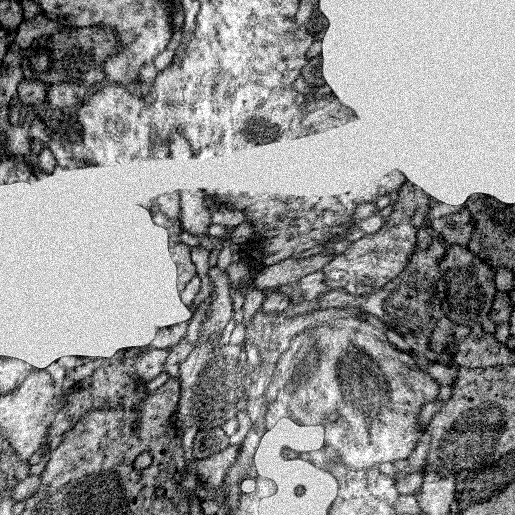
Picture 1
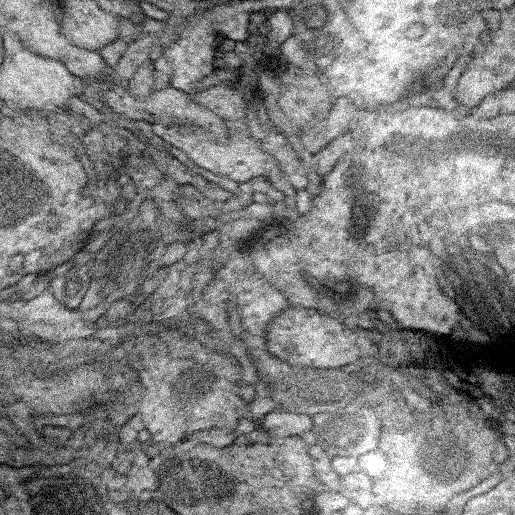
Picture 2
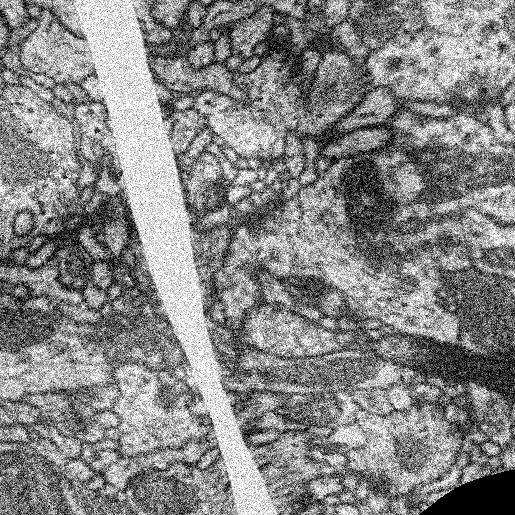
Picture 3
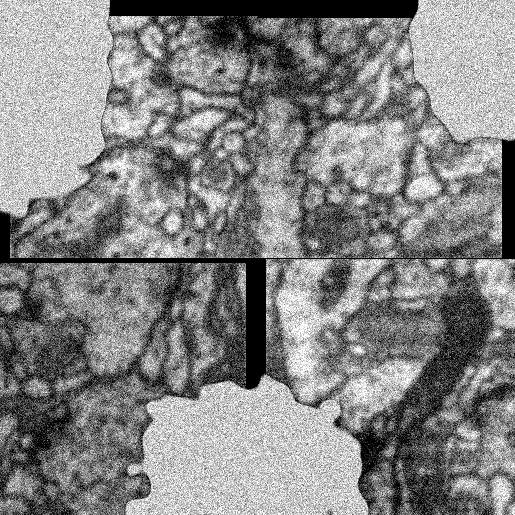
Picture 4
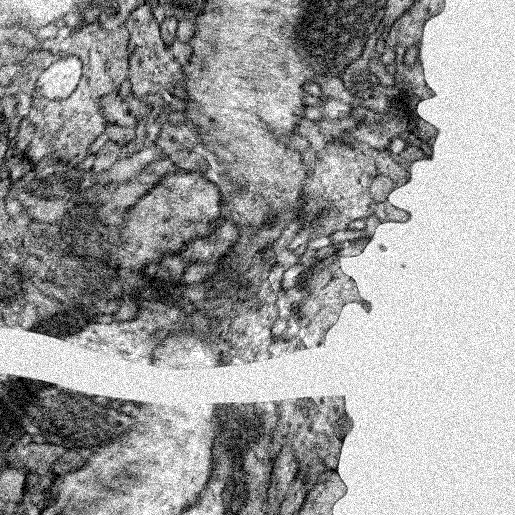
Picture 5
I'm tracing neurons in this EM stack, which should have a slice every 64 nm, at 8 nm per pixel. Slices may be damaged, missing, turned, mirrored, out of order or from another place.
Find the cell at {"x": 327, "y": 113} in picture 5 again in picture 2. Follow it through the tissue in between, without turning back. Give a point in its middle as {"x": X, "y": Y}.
{"x": 91, "y": 299}

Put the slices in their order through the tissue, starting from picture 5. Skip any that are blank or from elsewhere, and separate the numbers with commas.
5, 4, 3, 2, 1

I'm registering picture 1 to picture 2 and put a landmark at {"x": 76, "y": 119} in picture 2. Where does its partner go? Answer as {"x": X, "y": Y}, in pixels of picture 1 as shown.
{"x": 79, "y": 396}

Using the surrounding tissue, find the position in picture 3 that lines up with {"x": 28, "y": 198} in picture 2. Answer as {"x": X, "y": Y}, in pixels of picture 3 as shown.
{"x": 34, "y": 165}

